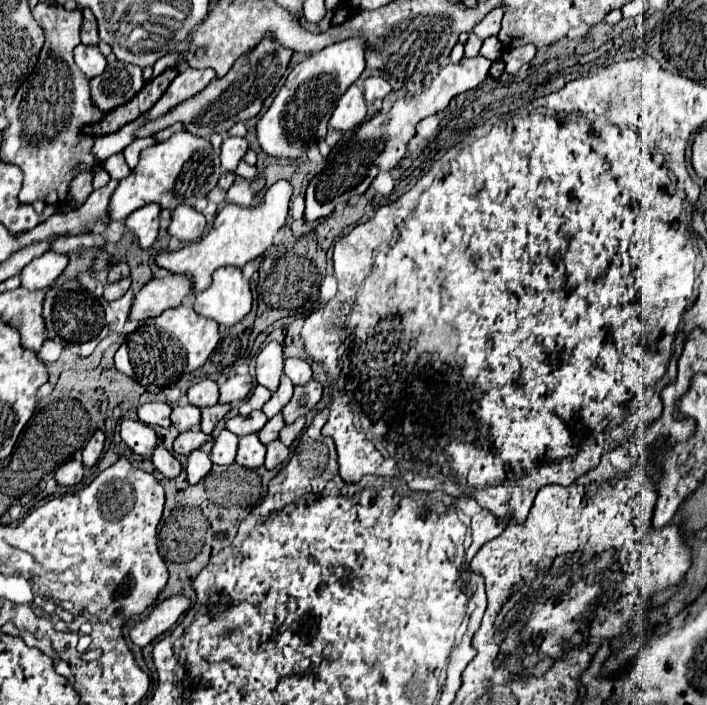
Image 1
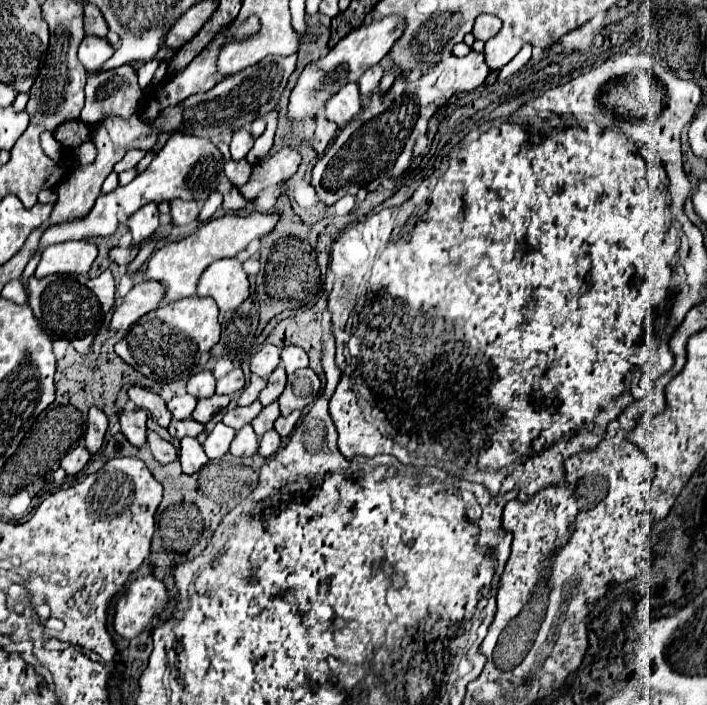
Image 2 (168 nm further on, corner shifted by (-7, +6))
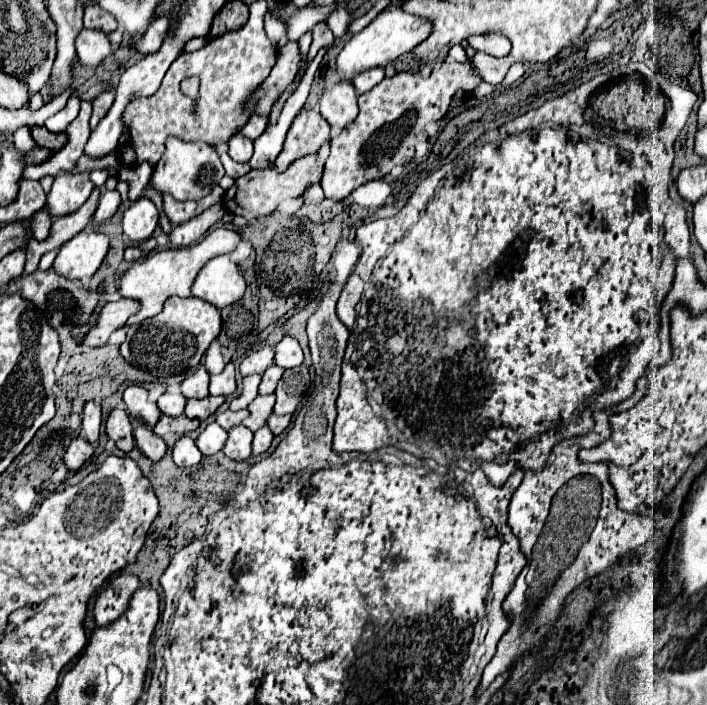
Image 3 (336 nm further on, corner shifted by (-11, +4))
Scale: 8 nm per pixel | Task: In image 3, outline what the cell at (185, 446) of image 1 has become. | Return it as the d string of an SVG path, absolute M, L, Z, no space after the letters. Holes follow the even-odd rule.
M164 415L164 417L160 417L160 421L158 421L158 425L154 427L154 431L156 431L158 435L166 435L166 433L170 433L170 431L174 431L174 433L190 433L190 431L194 431L198 425L200 425L198 419L188 419L188 417L184 415L179 417ZM162 419L164 419L164 427L162 427Z

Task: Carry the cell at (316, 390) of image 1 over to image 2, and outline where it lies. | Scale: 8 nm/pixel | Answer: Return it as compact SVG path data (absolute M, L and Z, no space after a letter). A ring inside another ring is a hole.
M310 367L294 371L292 375L288 375L286 387L278 397L280 413L290 415L294 409L304 409L308 403L316 399L318 391L320 391L320 379Z

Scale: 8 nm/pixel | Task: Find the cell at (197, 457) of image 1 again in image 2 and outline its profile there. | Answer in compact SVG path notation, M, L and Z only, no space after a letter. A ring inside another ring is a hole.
M184 437L180 439L180 449L178 449L178 459L182 465L182 471L186 475L196 473L202 465L208 463L208 457L204 455L202 445L194 437Z

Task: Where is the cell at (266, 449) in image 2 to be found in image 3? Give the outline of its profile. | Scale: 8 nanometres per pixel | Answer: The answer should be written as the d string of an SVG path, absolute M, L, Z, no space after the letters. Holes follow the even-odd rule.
M268 427L258 429L254 433L254 441L252 441L252 455L266 453L270 449L270 445L272 445L272 439L274 439L274 435L272 435L272 431Z

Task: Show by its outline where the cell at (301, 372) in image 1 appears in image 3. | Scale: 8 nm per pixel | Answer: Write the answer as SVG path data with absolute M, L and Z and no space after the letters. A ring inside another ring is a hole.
M284 337L276 347L274 347L274 363L280 365L282 369L292 369L304 363L304 353L294 337Z

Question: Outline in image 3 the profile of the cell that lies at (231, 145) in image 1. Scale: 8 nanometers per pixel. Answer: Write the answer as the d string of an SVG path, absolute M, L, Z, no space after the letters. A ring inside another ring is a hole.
M234 135L234 137L228 141L228 145L230 145L228 155L230 155L234 161L238 161L238 163L250 161L250 157L252 157L252 153L254 153L254 143L252 143L252 139L242 137L242 135Z

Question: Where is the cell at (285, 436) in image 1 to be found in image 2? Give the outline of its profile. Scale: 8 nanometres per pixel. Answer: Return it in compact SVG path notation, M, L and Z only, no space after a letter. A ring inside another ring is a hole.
M292 411L288 417L278 417L274 423L274 429L280 433L280 437L288 437L294 431L294 425L298 419L300 419L300 411Z

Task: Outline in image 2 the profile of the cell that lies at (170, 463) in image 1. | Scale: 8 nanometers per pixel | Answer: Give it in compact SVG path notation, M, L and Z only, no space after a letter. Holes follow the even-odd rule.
M148 431L146 443L150 445L150 451L152 451L152 455L154 455L154 459L156 459L158 463L170 463L170 461L174 461L174 459L178 457L174 445L168 443L168 441L164 441L164 439L162 439L158 433L154 433L154 431Z

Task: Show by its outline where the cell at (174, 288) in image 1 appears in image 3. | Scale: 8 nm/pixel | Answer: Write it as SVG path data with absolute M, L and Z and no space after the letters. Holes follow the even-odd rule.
M130 297L106 303L96 327L84 337L84 345L92 345L92 347L104 345L112 335L112 331L124 327L126 321L132 317L132 313L136 313L136 309L140 309L140 301L132 301Z

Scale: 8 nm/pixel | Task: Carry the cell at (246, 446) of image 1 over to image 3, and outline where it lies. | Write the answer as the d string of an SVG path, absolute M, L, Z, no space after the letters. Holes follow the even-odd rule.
M238 425L234 429L228 431L228 441L224 445L224 453L230 457L230 459L236 459L236 461L244 461L252 455L252 431L250 429L244 429L244 425Z

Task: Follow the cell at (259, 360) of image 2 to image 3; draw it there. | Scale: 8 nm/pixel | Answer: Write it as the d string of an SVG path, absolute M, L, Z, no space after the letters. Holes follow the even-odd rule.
M264 347L260 351L254 351L252 355L248 355L242 363L240 363L240 373L242 375L252 375L252 373L264 373L264 369L268 369L268 365L274 363L274 353L272 347Z

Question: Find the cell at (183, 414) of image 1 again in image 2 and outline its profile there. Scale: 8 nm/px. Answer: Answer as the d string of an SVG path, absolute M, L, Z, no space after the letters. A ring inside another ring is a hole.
M188 393L176 395L166 403L166 407L174 419L186 419L192 415L192 407L196 407L196 397L192 397Z

